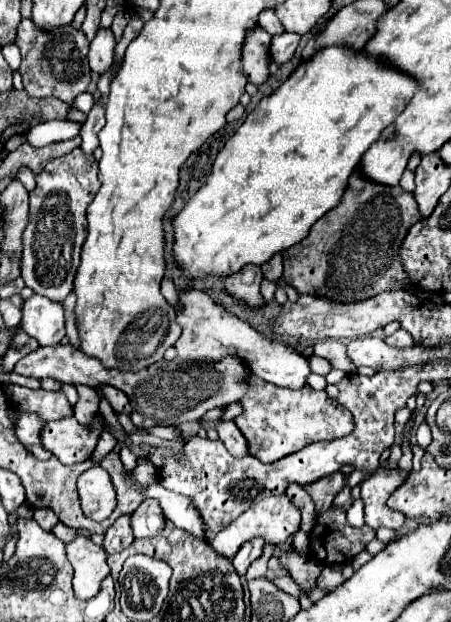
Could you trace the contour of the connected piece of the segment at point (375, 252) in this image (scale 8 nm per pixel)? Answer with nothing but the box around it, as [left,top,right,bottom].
[284,168,420,300]

